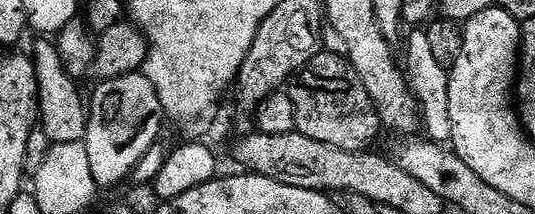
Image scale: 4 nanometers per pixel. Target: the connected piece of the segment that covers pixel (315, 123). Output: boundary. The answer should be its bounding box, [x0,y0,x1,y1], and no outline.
[288,53,384,154]

